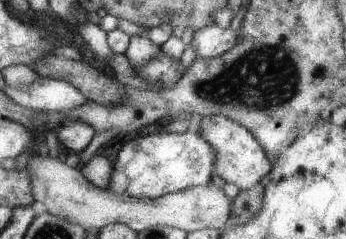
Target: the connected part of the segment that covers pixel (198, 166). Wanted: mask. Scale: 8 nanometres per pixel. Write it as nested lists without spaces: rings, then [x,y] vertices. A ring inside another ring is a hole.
[[[196,132],[151,134],[137,137],[118,150],[107,190],[133,198],[154,199],[165,193],[206,185],[215,170],[217,152]]]

